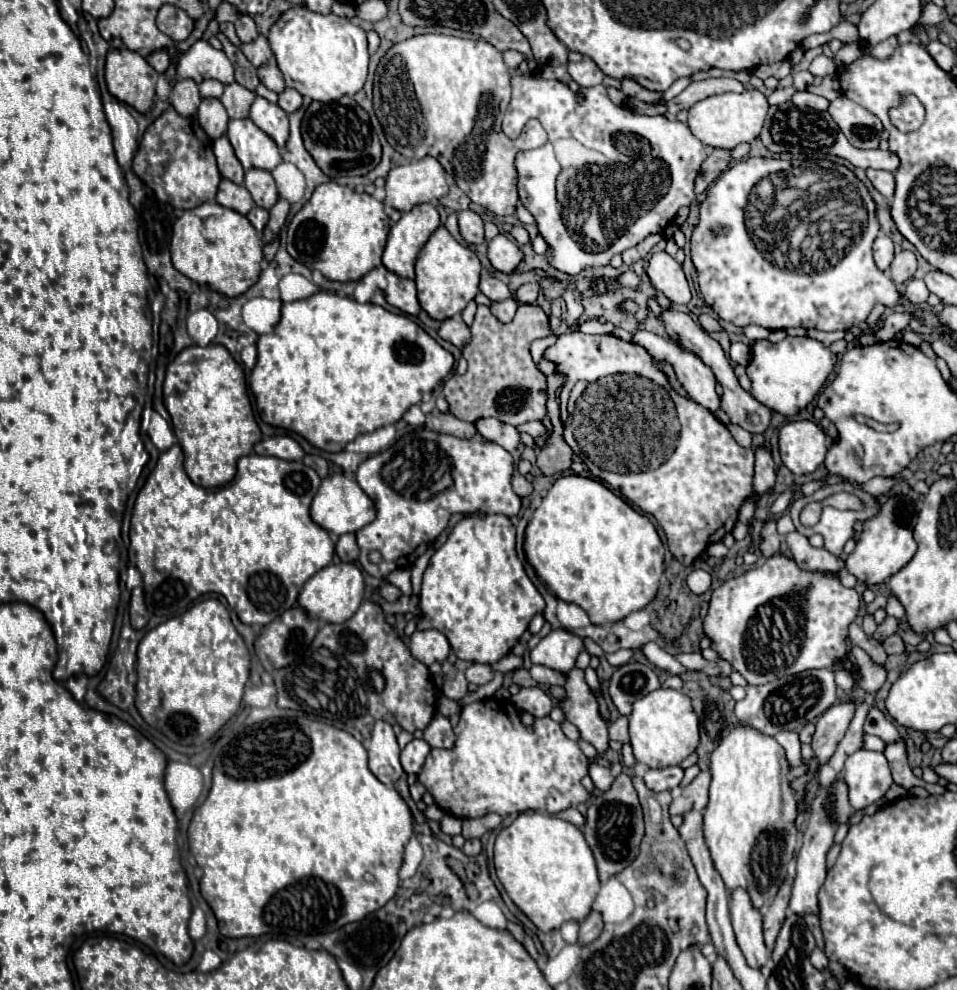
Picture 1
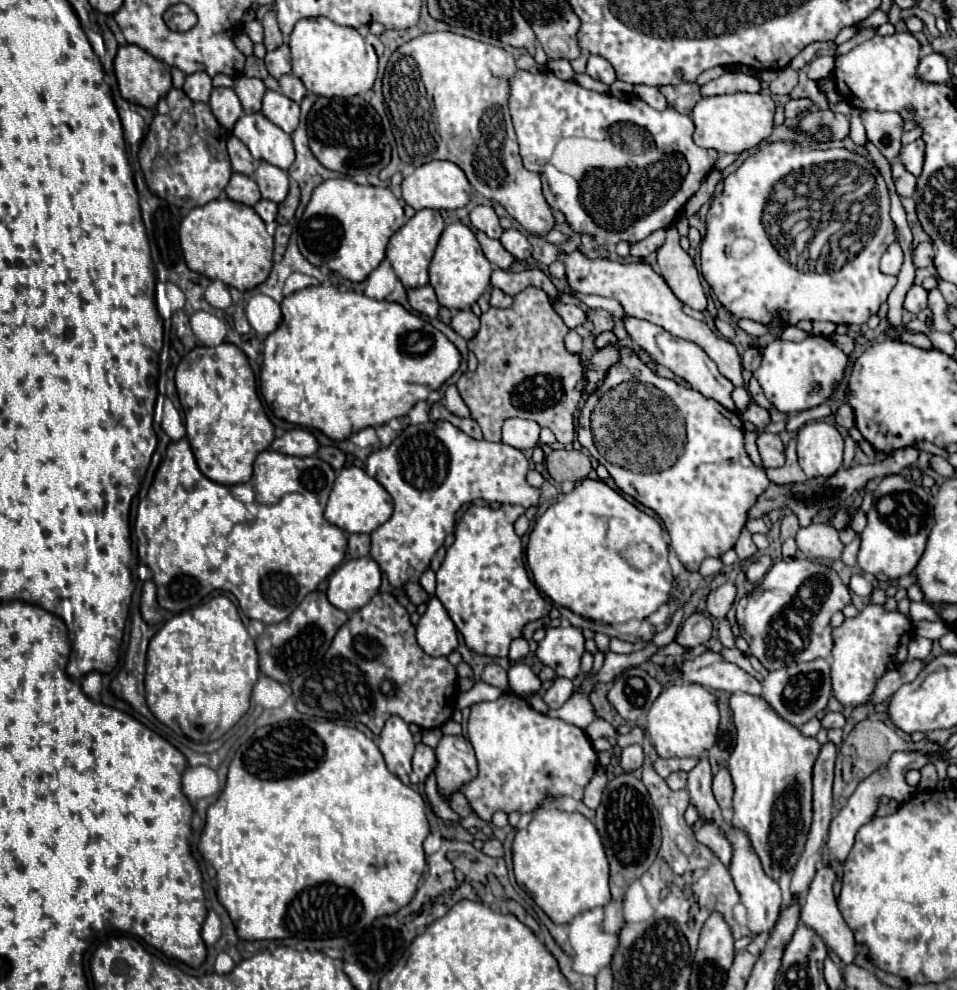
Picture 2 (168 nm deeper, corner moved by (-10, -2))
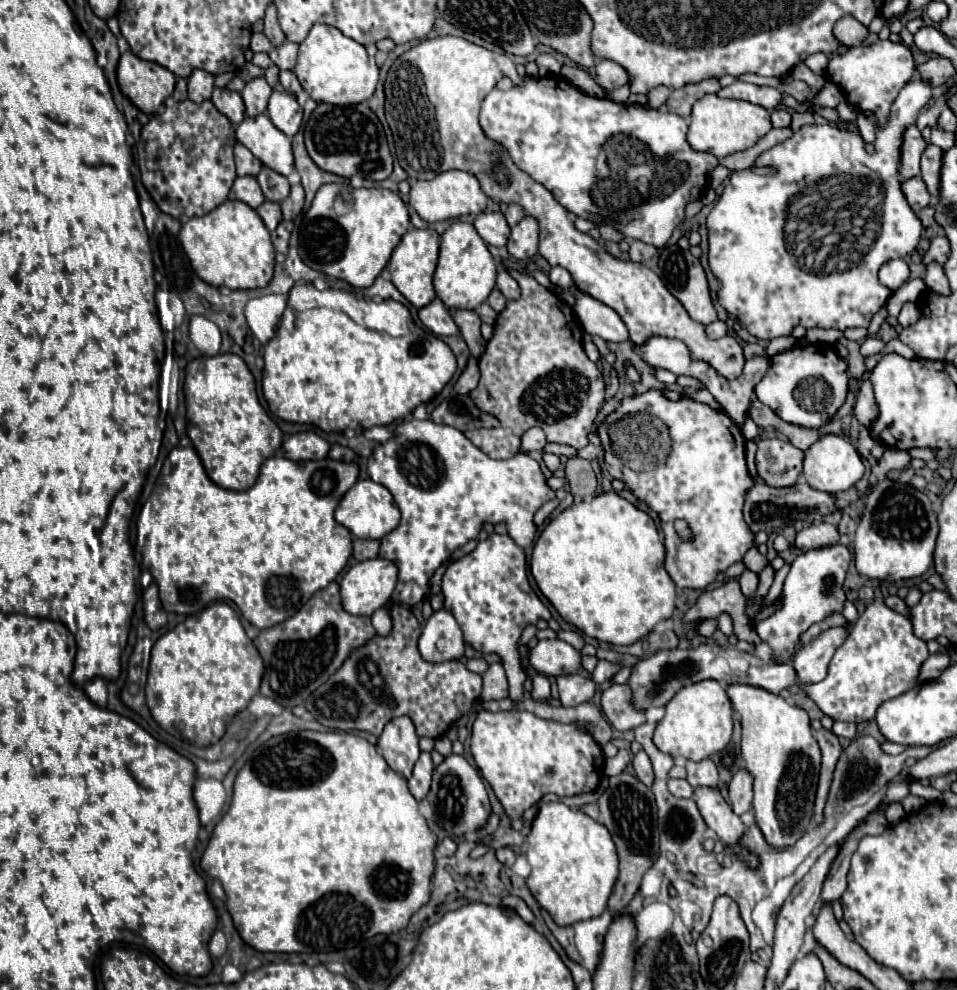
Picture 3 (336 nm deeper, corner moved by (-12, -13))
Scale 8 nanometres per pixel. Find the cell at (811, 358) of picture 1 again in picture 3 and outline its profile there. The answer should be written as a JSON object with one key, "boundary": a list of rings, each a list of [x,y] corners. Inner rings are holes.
{"boundary":[[[797,345],[771,359],[771,367],[755,387],[755,393],[757,399],[771,407],[783,421],[807,429],[819,429],[845,403],[849,391],[847,383],[847,361],[839,357],[837,351],[823,345]]]}

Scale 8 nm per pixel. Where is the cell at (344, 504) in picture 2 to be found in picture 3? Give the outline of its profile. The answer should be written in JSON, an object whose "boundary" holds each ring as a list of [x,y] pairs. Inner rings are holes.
{"boundary":[[[359,479],[339,501],[335,519],[359,539],[381,539],[399,525],[401,513],[387,487],[383,487],[381,483],[373,483],[371,479]]]}

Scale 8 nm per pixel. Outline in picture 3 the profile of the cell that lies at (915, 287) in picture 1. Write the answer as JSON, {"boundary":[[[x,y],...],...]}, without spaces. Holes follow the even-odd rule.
{"boundary":[[[905,303],[903,309],[901,309],[901,313],[899,313],[899,317],[897,317],[897,321],[899,321],[901,327],[909,327],[909,325],[913,325],[919,317],[921,317],[921,313],[919,313],[917,305],[915,305],[915,303]]]}

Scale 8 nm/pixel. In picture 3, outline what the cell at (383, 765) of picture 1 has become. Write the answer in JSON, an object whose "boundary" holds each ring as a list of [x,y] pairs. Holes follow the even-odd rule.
{"boundary":[[[407,715],[391,719],[377,741],[377,749],[395,773],[409,779],[413,765],[421,753],[413,721]]]}

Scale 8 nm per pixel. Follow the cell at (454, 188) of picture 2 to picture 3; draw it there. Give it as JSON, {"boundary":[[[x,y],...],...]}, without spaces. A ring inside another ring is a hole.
{"boundary":[[[459,169],[439,173],[431,181],[417,181],[411,185],[411,193],[409,193],[409,205],[427,223],[445,221],[445,219],[459,219],[463,215],[479,215],[485,211],[487,203],[489,203],[489,197],[481,191],[477,177],[469,175],[467,171],[459,171]]]}

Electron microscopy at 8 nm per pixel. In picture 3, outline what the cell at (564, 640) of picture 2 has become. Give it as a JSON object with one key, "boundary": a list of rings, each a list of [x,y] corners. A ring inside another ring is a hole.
{"boundary":[[[541,639],[529,655],[531,665],[543,675],[577,673],[581,667],[581,653],[561,639]]]}

